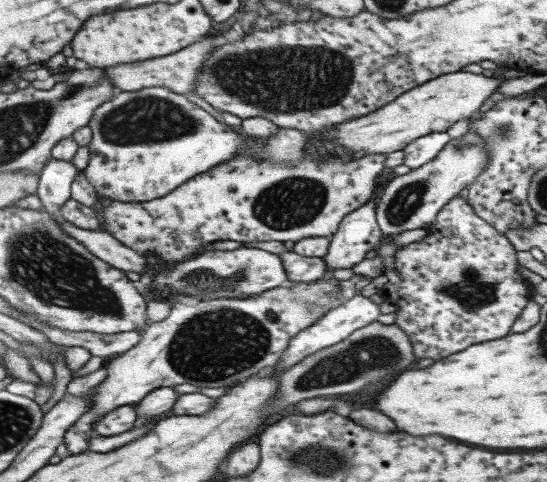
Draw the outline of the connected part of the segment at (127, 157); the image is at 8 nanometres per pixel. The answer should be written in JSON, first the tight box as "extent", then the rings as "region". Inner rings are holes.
{"extent":[84,86,254,203],"region":[[[165,86],[119,93],[111,97],[111,100],[103,102],[93,112],[88,126],[92,131],[92,138],[87,145],[90,159],[84,168],[87,181],[101,198],[123,203],[164,197],[200,173],[207,173],[217,165],[232,161],[238,155],[254,153],[248,151],[250,147],[245,134],[219,122],[213,115],[187,100],[187,95],[173,93]]]}

